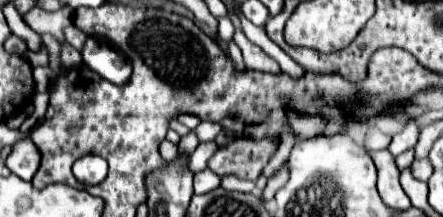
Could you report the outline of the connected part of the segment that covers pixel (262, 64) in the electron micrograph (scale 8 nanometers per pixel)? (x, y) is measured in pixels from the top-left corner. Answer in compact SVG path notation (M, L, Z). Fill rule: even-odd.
M235 29L233 41L237 43L237 47L243 51L243 59L247 69L255 69L255 71L267 71L267 73L279 73L279 65L275 59L271 59L261 47L257 47L255 43L251 43L245 33L241 29Z

